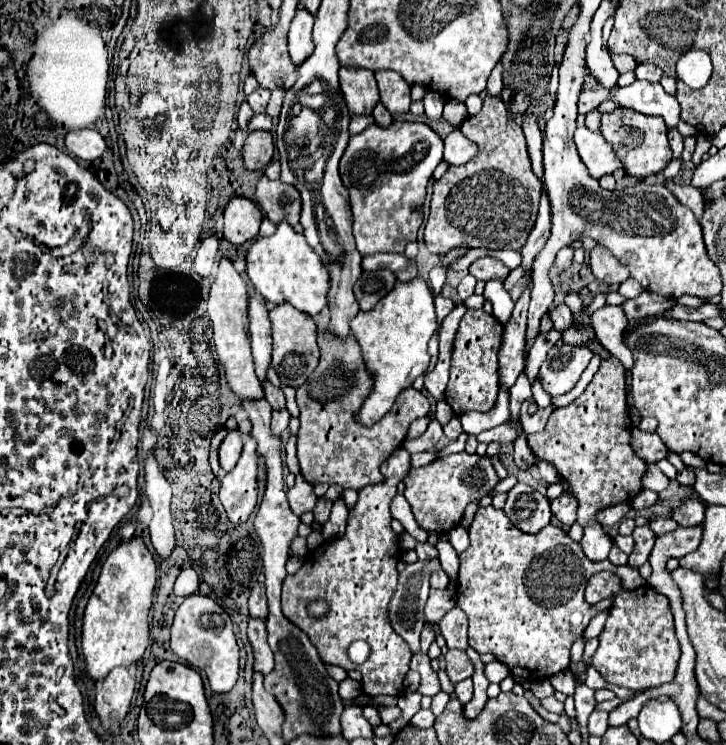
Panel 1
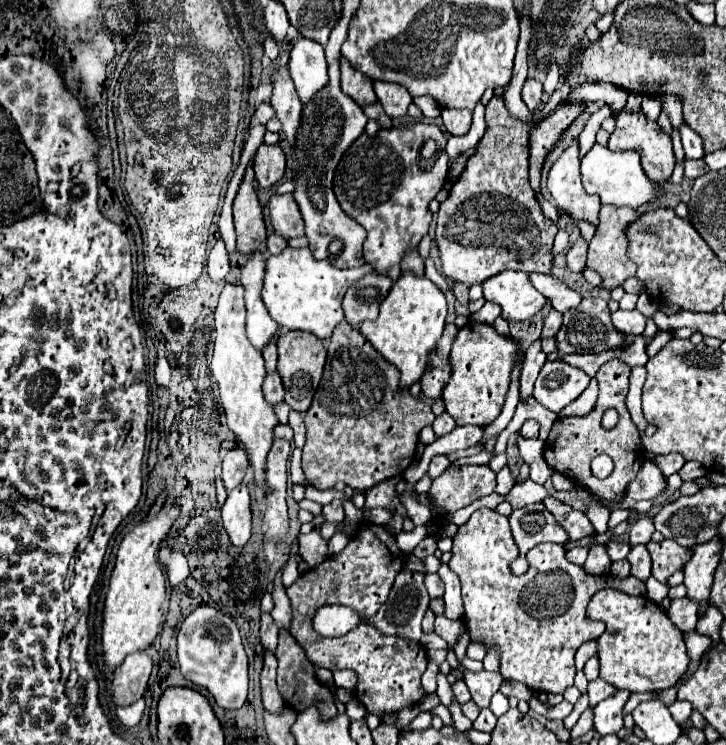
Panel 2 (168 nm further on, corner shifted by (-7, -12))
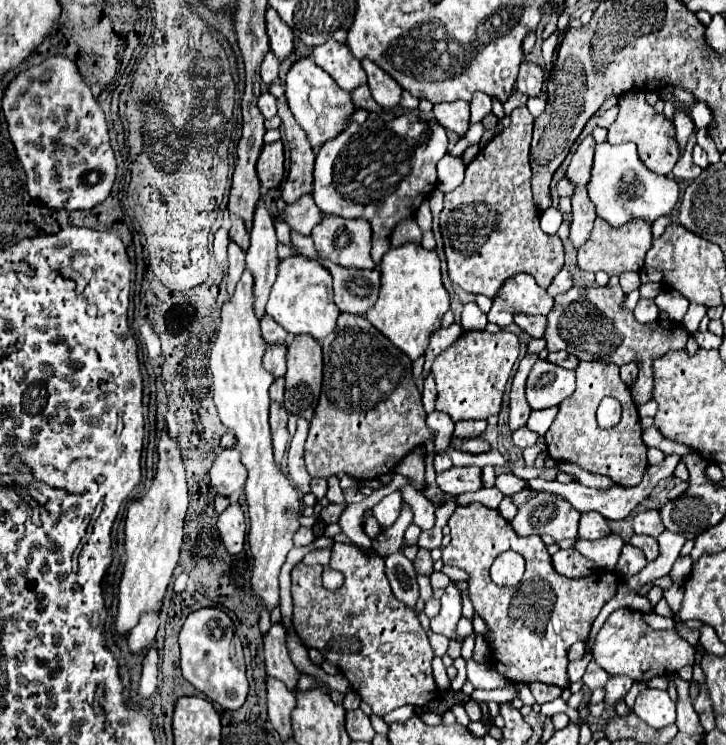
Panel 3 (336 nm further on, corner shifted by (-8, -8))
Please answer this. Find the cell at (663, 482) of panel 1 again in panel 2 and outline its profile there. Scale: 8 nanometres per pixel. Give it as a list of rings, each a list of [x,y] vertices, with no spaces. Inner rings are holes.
[[[644,462],[644,466],[640,468],[638,476],[634,482],[630,482],[626,496],[630,496],[632,500],[640,502],[640,500],[654,500],[660,494],[664,494],[668,488],[666,484],[666,476],[652,464],[652,462]]]

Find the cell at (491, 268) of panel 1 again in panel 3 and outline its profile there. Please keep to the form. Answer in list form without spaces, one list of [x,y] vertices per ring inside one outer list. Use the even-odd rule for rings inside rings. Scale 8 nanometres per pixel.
[[[517,274],[509,278],[499,290],[499,296],[493,300],[493,308],[487,314],[487,320],[503,328],[513,322],[515,312],[547,316],[551,308],[553,298],[543,288],[539,288],[531,276]]]

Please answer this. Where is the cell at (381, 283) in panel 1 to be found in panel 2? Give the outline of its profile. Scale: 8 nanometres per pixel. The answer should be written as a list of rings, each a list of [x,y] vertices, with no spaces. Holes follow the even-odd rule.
[[[368,274],[352,284],[342,302],[346,320],[354,326],[360,326],[364,320],[376,320],[378,306],[388,296],[392,284],[394,282],[382,274]]]

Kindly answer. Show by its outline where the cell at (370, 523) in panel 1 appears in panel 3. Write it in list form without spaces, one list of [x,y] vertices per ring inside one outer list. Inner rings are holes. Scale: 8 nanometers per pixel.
[[[333,544],[329,566],[345,576],[343,586],[333,592],[323,588],[323,566],[307,566],[299,562],[291,570],[291,596],[295,606],[293,626],[301,642],[307,648],[317,648],[325,660],[337,664],[341,674],[351,682],[351,688],[361,696],[361,700],[365,700],[373,708],[377,716],[385,716],[387,712],[405,704],[425,706],[437,696],[437,684],[431,674],[431,660],[435,654],[417,618],[417,612],[395,600],[385,576],[383,558],[373,552],[365,556],[359,548],[351,544]]]

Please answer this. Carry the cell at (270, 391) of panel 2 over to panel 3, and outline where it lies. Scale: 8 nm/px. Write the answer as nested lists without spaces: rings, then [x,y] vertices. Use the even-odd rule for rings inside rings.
[[[283,342],[283,344],[269,344],[267,350],[265,350],[263,366],[265,366],[275,378],[285,376],[285,368],[287,368],[285,354],[287,354],[287,342]]]

